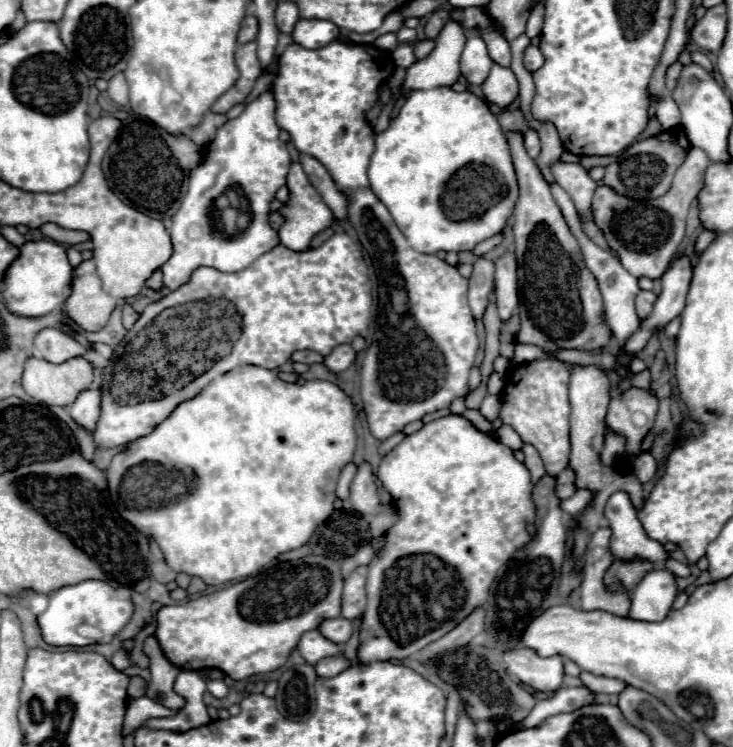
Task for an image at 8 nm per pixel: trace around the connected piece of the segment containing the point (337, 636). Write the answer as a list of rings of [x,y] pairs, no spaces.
[[[336,617],[336,619],[326,619],[322,625],[320,625],[320,633],[334,641],[334,643],[346,643],[350,639],[354,631],[354,623],[350,619],[344,619],[344,617]]]

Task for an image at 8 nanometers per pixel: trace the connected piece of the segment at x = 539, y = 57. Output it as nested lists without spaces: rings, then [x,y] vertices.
[[[530,45],[530,47],[524,51],[524,67],[532,73],[532,71],[540,69],[540,67],[542,67],[542,63],[544,63],[544,55],[540,53],[540,49],[538,49],[538,47]]]

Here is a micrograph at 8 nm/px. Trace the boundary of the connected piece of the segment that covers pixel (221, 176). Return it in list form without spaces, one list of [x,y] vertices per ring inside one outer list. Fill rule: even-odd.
[[[268,91],[248,103],[236,119],[226,121],[216,131],[214,141],[206,147],[202,165],[198,165],[198,169],[190,173],[188,193],[178,213],[172,217],[172,257],[160,267],[164,273],[164,287],[172,291],[178,289],[186,281],[190,281],[190,273],[198,267],[214,267],[226,273],[246,269],[262,253],[268,253],[272,247],[278,245],[278,235],[268,225],[268,205],[274,193],[286,183],[286,173],[290,167],[286,143],[282,143],[278,135],[280,127],[274,121],[274,97]],[[236,185],[250,201],[252,221],[244,233],[236,237],[224,237],[216,229],[210,209],[222,193]]]

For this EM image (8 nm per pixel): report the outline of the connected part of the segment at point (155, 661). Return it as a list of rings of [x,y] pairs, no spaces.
[[[150,635],[144,641],[144,653],[150,659],[150,685],[148,685],[148,697],[170,707],[170,709],[180,709],[184,707],[184,699],[174,691],[174,681],[180,673],[178,667],[174,667],[162,653],[158,641],[154,635]]]

